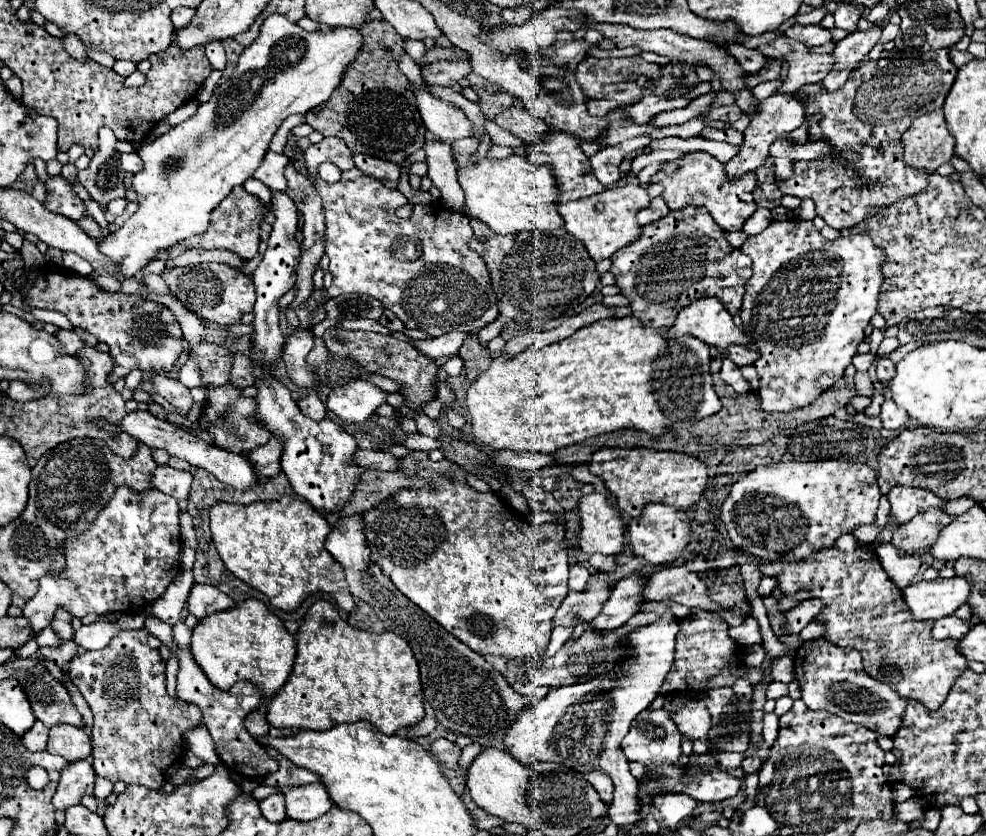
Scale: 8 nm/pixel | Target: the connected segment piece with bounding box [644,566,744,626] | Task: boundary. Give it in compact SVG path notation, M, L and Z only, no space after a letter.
M670 566L670 568L652 572L644 588L644 598L670 600L670 602L684 604L688 608L696 608L696 606L706 608L706 610L718 612L730 626L740 626L744 622L744 618L728 610L722 610L716 602L712 602L700 572L688 570L686 566Z

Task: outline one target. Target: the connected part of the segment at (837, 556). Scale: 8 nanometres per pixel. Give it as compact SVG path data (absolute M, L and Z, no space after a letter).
M826 548L826 550L820 550L818 554L812 554L810 558L800 560L800 562L762 562L760 570L766 576L778 578L778 582L780 582L778 588L786 596L794 596L798 590L810 590L814 598L824 600L826 608L822 610L822 614L816 620L826 624L826 628L828 628L826 640L836 646L856 648L862 654L864 670L872 678L890 684L904 698L918 700L928 710L938 710L942 706L942 702L946 700L956 678L968 668L968 660L962 658L962 654L958 654L956 640L934 640L932 638L930 630L932 630L934 622L912 618L910 626L906 626L910 612L906 610L902 590L886 576L884 568L880 566L880 560L876 558L876 554L872 550L840 552L838 548Z

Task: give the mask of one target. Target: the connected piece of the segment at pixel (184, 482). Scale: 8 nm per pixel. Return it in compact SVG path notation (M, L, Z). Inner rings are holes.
M160 466L152 472L152 488L160 490L168 496L174 496L176 500L186 500L192 484L192 474L174 470L170 466Z

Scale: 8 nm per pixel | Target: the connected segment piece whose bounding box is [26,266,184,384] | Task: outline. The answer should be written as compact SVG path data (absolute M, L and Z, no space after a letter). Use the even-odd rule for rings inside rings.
M52 266L42 268L38 280L26 294L26 302L32 308L48 308L66 314L74 328L82 328L96 336L98 342L108 344L114 358L110 384L114 384L114 376L126 378L130 370L150 374L168 372L184 350L178 320L170 314L170 310L166 310L166 306L158 306L158 302L150 302L150 298L142 298L140 294L106 294L98 290L92 280L72 272L54 270Z

